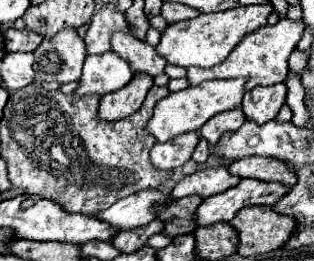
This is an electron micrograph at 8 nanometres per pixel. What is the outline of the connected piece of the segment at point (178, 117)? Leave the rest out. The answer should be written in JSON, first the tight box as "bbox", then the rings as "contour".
{"bbox":[148,78,244,142],"contour":[[[244,78],[236,80],[208,80],[198,86],[190,86],[180,92],[170,92],[166,98],[158,100],[154,106],[154,114],[148,120],[148,134],[152,134],[158,142],[172,140],[184,132],[198,132],[214,114],[238,108],[244,96]]]}

